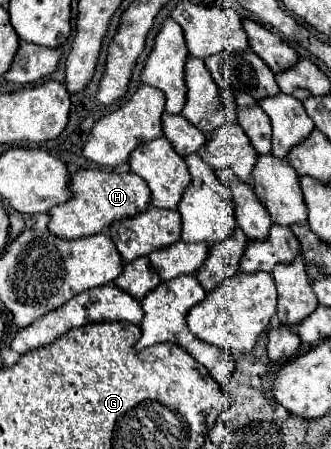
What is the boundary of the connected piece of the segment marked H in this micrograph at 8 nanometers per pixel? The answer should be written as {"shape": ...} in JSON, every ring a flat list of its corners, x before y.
{"shape":[[82,169,70,177,74,197,50,211,48,229,66,241,98,235,120,219,144,213,150,205,150,191,146,181,136,173,114,173,106,169]]}

